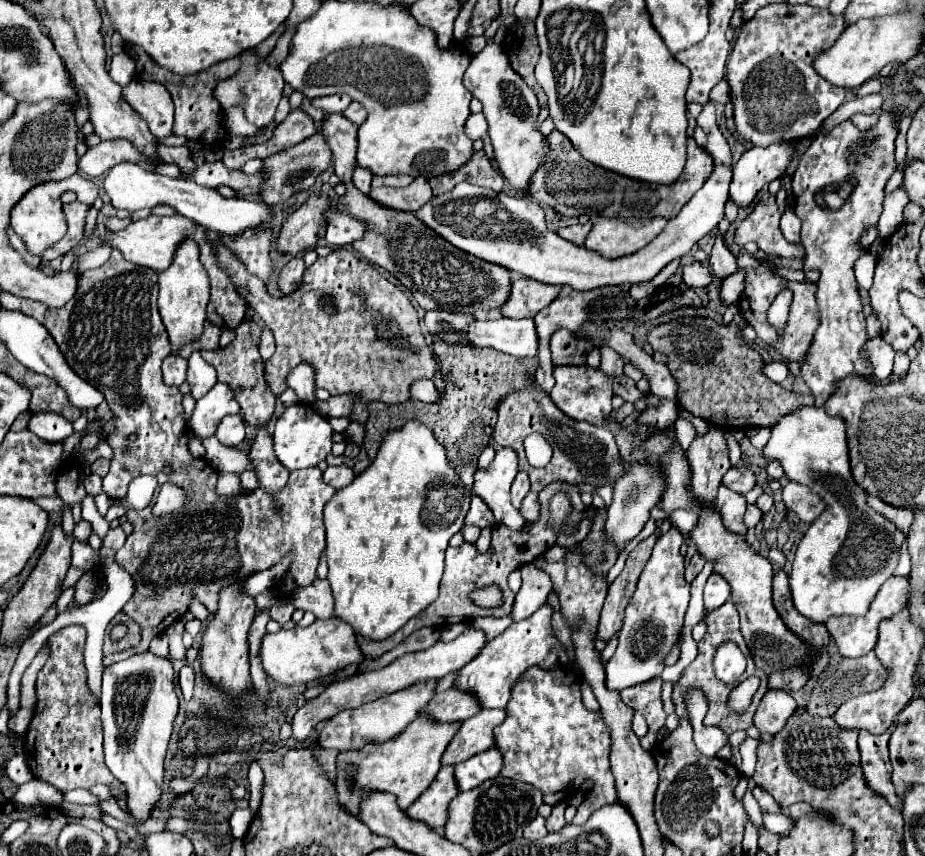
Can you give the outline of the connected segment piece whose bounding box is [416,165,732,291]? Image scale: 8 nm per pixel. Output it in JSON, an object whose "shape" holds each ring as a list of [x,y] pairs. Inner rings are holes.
{"shape":[[[716,165],[704,187],[696,191],[690,203],[684,205],[674,219],[668,221],[664,231],[652,243],[636,251],[636,255],[626,255],[620,259],[604,259],[596,255],[596,251],[588,251],[584,245],[574,247],[574,243],[568,243],[558,233],[550,231],[544,221],[544,209],[536,201],[510,197],[506,193],[494,193],[470,183],[460,183],[452,191],[432,197],[430,203],[416,211],[416,215],[440,237],[470,255],[502,265],[516,275],[524,275],[540,283],[570,285],[578,291],[588,291],[604,285],[632,285],[648,281],[656,277],[666,263],[684,257],[692,249],[692,245],[696,245],[704,235],[714,231],[722,221],[730,179],[732,171],[728,167]],[[482,199],[488,199],[496,205],[494,215],[476,217],[472,213],[474,205]]]}

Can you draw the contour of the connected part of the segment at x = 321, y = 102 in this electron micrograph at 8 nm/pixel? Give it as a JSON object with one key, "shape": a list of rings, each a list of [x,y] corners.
{"shape":[[[330,95],[330,97],[316,97],[312,101],[314,107],[322,109],[322,111],[330,111],[330,113],[342,113],[348,105],[350,105],[350,97],[348,95]]]}

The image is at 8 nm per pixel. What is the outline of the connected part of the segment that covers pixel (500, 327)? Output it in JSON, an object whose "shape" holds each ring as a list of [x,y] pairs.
{"shape":[[[532,319],[476,321],[470,325],[468,339],[474,347],[494,347],[514,357],[538,355],[538,335]]]}

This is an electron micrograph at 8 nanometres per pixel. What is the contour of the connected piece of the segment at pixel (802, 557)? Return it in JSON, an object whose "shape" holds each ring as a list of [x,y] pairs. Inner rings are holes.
{"shape":[[[800,407],[774,425],[764,455],[778,459],[788,479],[810,487],[826,503],[824,515],[808,527],[794,555],[790,573],[794,607],[816,623],[826,623],[832,615],[864,615],[876,591],[894,575],[906,535],[866,503],[868,493],[852,479],[844,421],[826,415],[824,407]]]}

